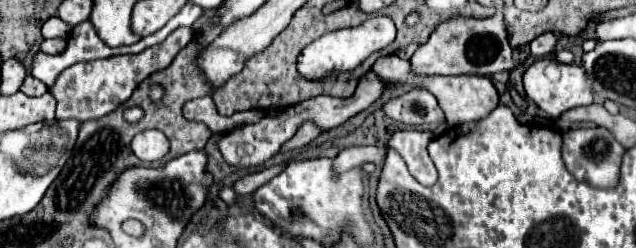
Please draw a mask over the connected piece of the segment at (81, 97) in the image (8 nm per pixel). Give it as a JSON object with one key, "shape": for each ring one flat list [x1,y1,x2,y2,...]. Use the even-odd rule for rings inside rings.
{"shape":[[178,28,174,30,162,44,156,44,140,54,130,54,130,56,112,56,112,58,104,58,104,60,92,60,86,64,76,64,70,66,68,70,64,70,60,74,60,78,56,78,56,86,46,88,40,80,32,78,30,74,24,78,24,84,20,86,20,92,28,94,28,96,42,96,50,90,50,94,56,98,56,118,58,120,94,120,94,118,102,118,108,112,116,110,122,102,126,102,134,88,146,80,150,74,164,70,172,64,172,60,176,58,176,54,192,40,192,30,190,28]]}

